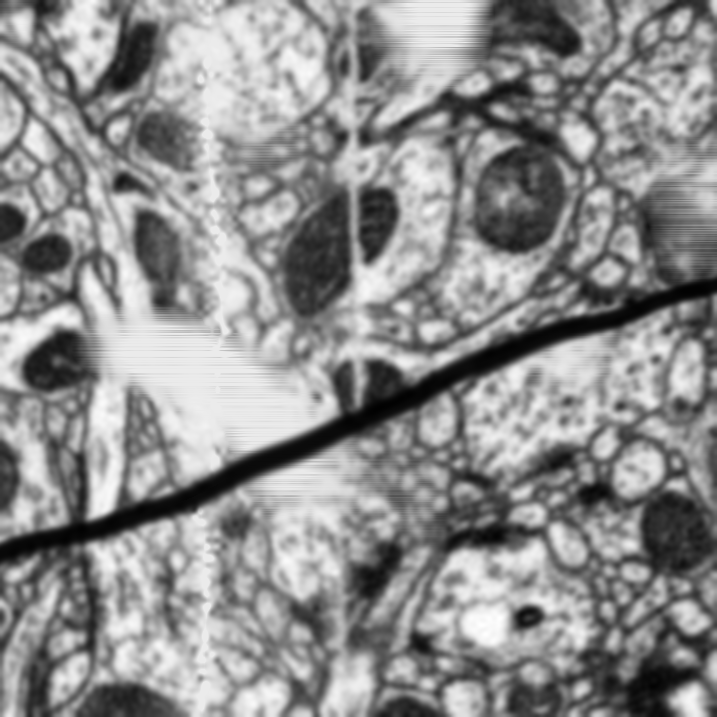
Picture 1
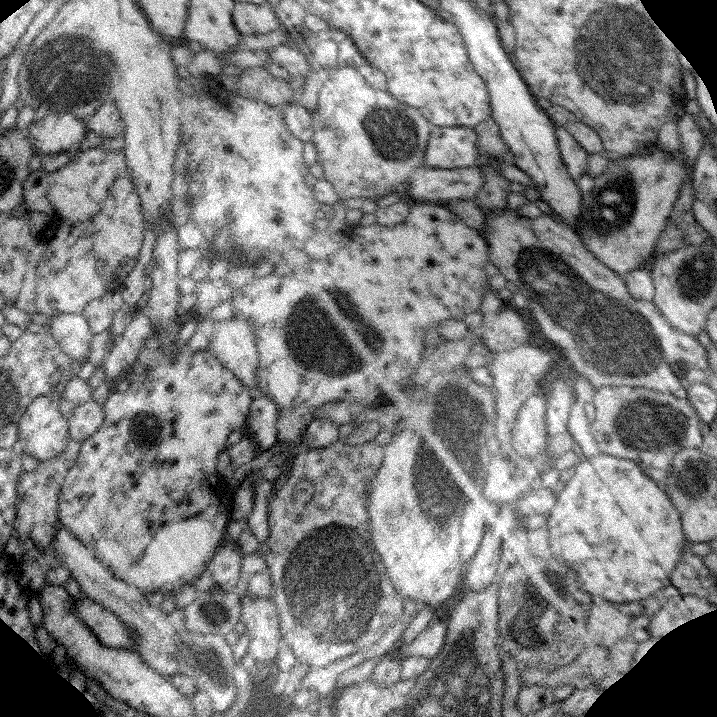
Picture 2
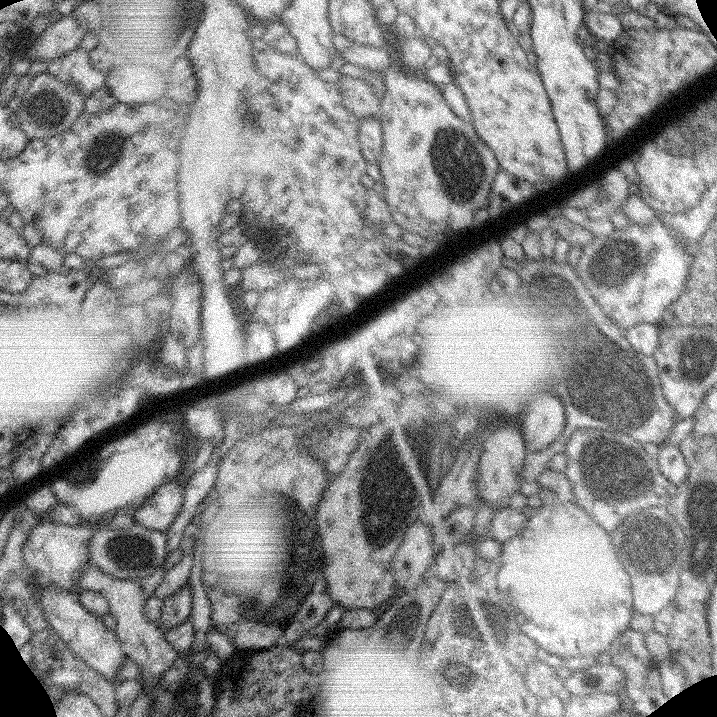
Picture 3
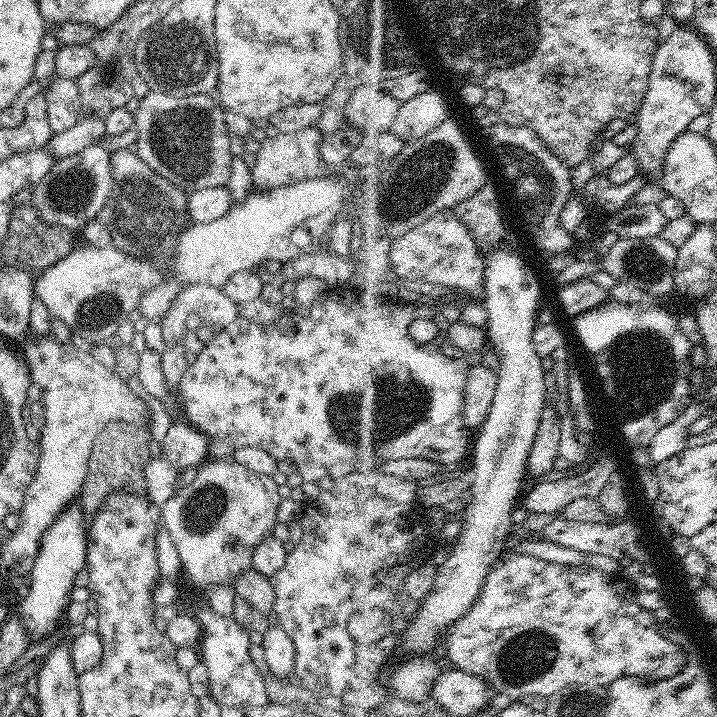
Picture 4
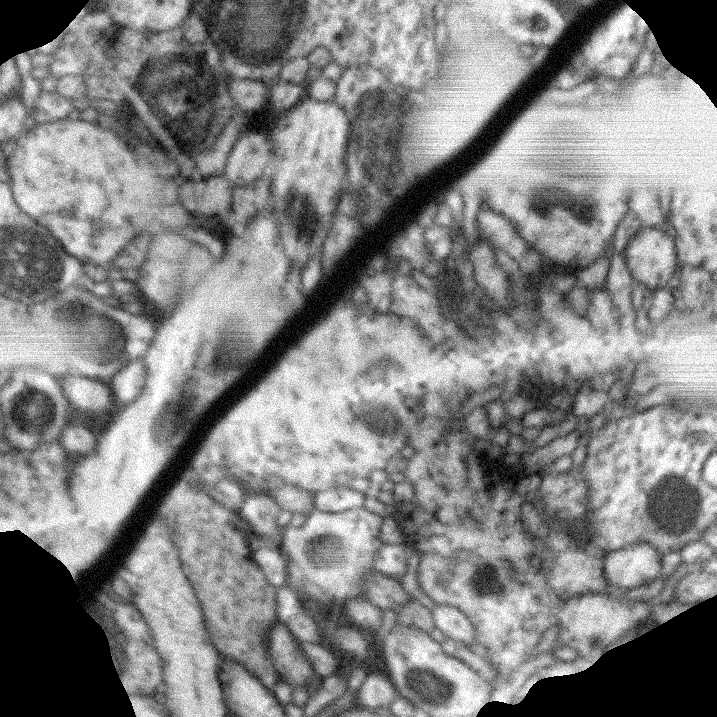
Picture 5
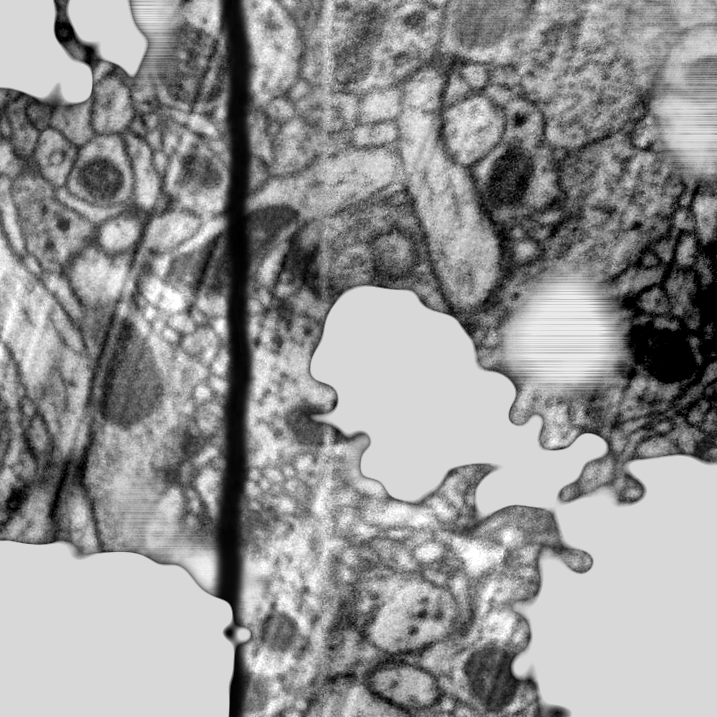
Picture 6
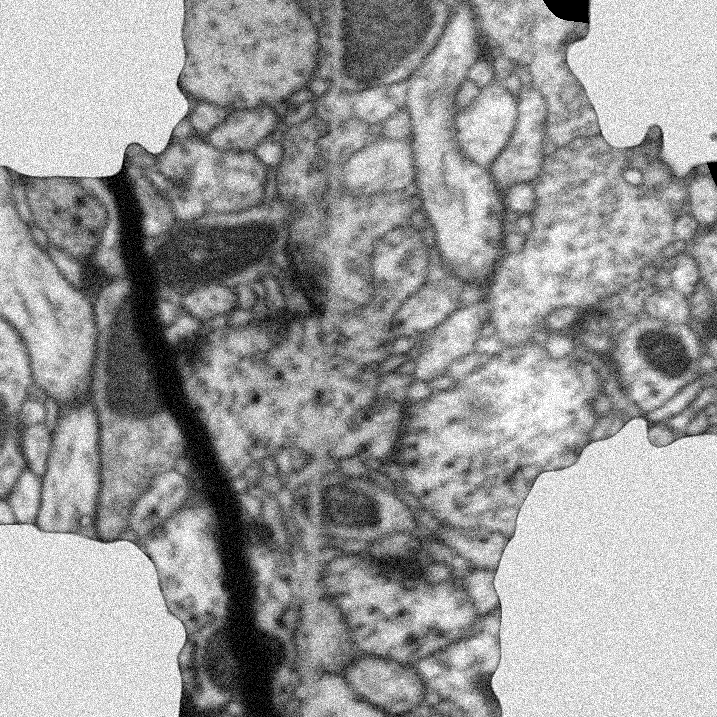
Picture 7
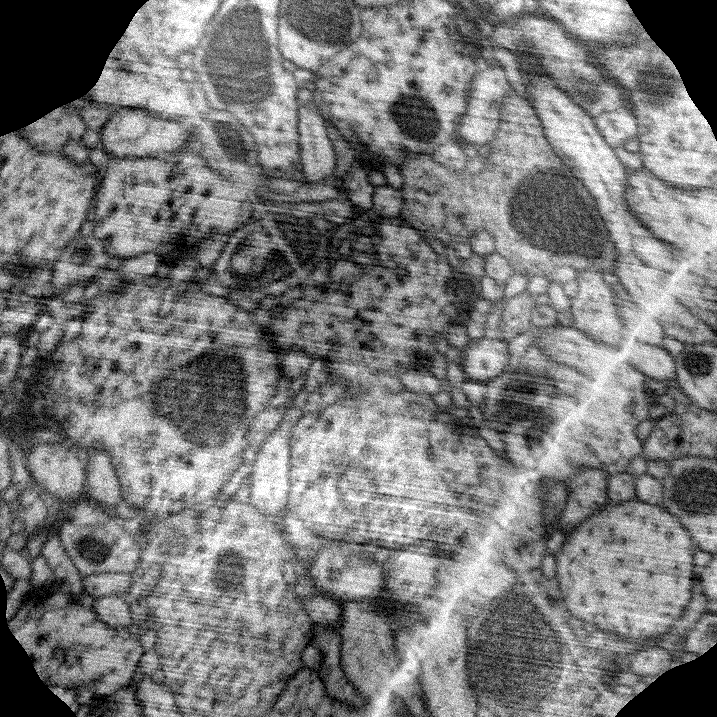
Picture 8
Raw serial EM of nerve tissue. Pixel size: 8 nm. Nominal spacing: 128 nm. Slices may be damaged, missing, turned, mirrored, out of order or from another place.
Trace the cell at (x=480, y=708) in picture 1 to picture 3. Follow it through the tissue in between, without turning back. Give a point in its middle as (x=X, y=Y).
(x=132, y=84)

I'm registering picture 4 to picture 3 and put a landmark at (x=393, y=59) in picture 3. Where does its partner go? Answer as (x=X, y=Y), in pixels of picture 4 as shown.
(x=219, y=625)

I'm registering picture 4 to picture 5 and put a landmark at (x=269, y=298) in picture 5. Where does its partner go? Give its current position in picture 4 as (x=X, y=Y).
(x=350, y=219)

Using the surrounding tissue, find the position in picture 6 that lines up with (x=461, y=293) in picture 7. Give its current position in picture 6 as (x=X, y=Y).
(x=459, y=290)

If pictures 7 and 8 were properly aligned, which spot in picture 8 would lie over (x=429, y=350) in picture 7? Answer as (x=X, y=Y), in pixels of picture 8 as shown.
(x=284, y=426)

